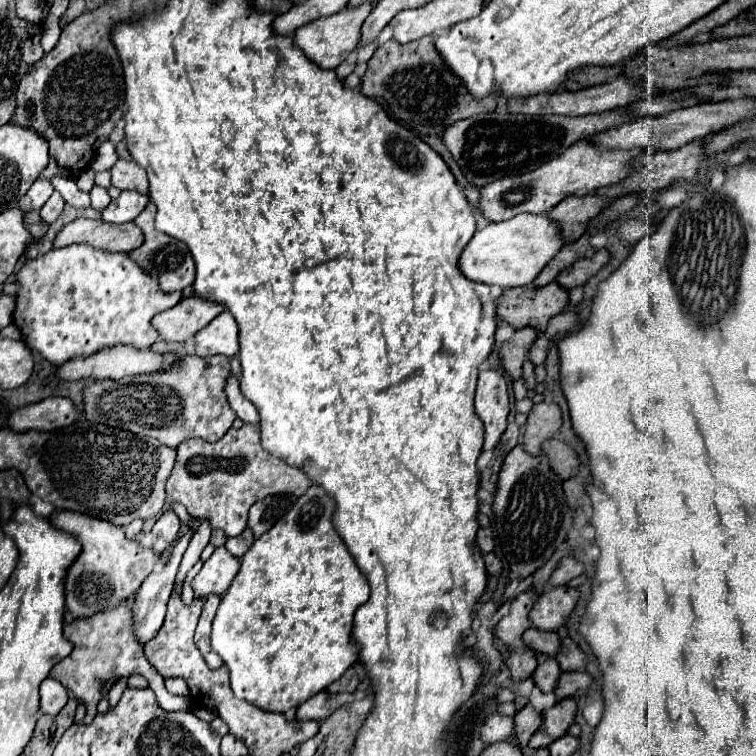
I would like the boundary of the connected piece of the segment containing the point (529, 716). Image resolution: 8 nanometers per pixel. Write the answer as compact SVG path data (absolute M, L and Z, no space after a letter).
M527 705L527 707L523 707L523 709L513 717L513 721L515 721L517 743L519 743L521 749L525 749L527 743L529 743L529 739L531 739L531 735L533 735L533 733L539 729L539 725L541 725L541 713L535 711L531 705Z

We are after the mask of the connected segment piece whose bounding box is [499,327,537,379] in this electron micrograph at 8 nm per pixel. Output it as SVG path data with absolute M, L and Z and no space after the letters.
M527 327L527 329L515 331L515 335L501 345L499 357L503 361L503 369L511 379L521 379L521 365L527 359L527 351L535 341L535 337L537 337L537 331Z

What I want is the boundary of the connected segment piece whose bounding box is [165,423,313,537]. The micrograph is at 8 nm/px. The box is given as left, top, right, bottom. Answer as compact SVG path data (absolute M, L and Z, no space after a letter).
M245 423L241 429L231 429L215 443L203 439L183 441L177 447L177 461L165 491L171 501L183 503L191 517L209 519L211 529L223 529L227 537L237 537L247 527L247 513L255 501L275 493L301 495L311 483L313 481L303 469L291 467L283 459L269 455L261 447L259 427Z

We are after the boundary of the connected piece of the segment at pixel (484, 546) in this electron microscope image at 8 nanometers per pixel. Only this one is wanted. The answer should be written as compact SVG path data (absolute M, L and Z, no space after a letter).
M479 529L477 531L477 539L475 539L477 543L479 543L479 549L483 551L483 553L489 553L489 551L493 551L493 535L491 535L491 529Z

